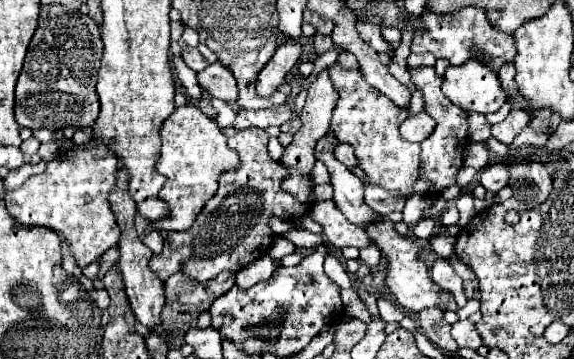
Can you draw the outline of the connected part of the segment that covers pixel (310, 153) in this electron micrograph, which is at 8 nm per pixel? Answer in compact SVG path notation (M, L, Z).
M326 67L324 71L320 71L314 77L314 81L312 81L312 85L308 89L308 99L306 99L306 105L304 105L304 109L300 113L300 119L302 119L304 127L294 135L292 143L284 151L284 157L280 159L284 163L288 163L288 167L290 167L290 175L286 175L286 179L282 181L282 189L288 191L288 193L294 193L294 197L298 201L302 201L302 203L306 203L306 199L314 199L314 193L312 193L314 185L312 185L312 177L310 177L310 171L312 171L312 167L316 163L314 147L330 129L330 119L332 119L332 111L336 107L336 99L338 99L338 91L336 91L336 87L334 87L334 83L330 79L330 67Z

